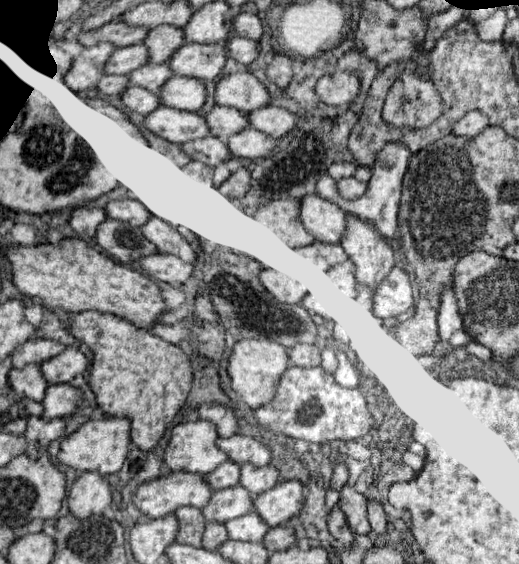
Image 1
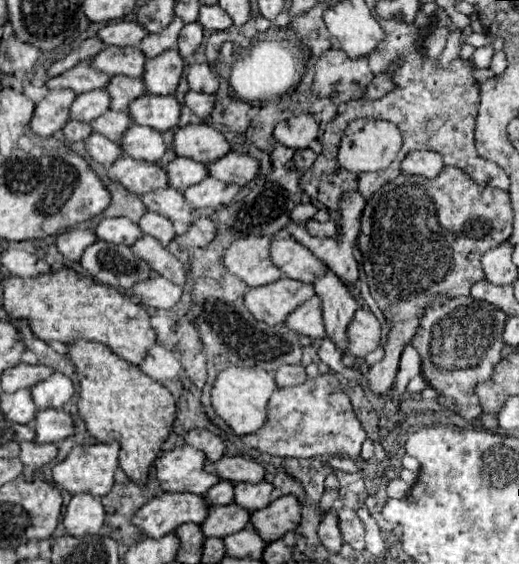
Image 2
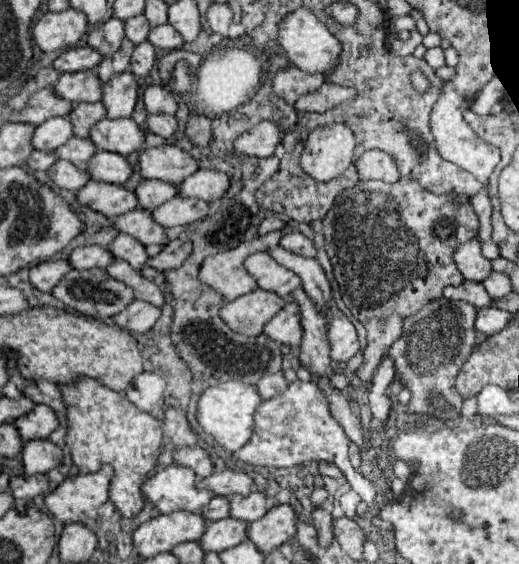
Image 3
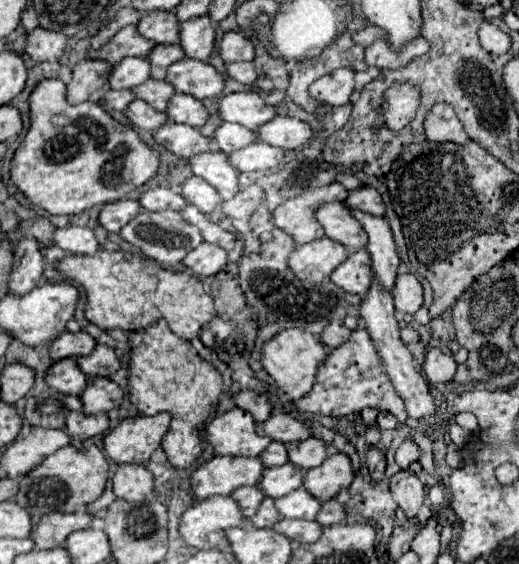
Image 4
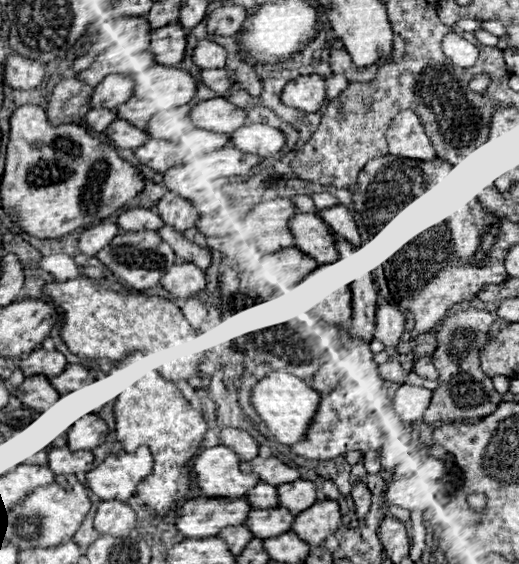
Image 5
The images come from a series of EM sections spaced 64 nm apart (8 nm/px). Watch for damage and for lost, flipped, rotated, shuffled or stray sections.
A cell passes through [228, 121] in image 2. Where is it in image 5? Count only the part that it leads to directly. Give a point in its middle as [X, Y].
[245, 76]

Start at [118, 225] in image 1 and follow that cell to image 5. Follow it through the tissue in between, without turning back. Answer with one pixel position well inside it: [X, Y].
[140, 258]

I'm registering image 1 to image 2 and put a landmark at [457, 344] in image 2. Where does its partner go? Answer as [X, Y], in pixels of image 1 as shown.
[497, 305]

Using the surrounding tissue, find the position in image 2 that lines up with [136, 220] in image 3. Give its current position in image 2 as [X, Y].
[172, 197]

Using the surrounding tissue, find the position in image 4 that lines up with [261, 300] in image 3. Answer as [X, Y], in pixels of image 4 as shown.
[324, 249]

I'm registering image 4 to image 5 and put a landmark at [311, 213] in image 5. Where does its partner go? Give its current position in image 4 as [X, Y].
[345, 201]

